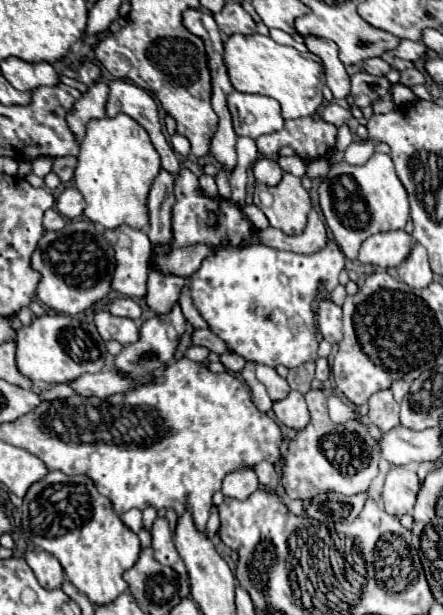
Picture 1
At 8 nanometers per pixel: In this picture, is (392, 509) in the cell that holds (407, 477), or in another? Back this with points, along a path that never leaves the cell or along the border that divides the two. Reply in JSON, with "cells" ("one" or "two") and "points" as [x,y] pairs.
{"cells":"one","points":[[396,492]]}

